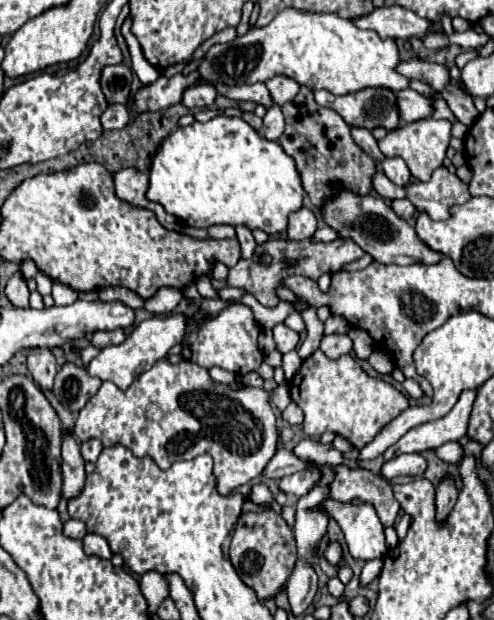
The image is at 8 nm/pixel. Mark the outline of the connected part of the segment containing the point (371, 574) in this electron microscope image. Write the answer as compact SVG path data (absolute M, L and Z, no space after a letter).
M372 559L372 561L368 561L368 563L364 565L364 569L362 569L360 583L364 585L366 581L372 581L372 579L376 579L376 577L380 575L380 571L382 571L382 565L384 565L384 561L382 561L382 559Z

